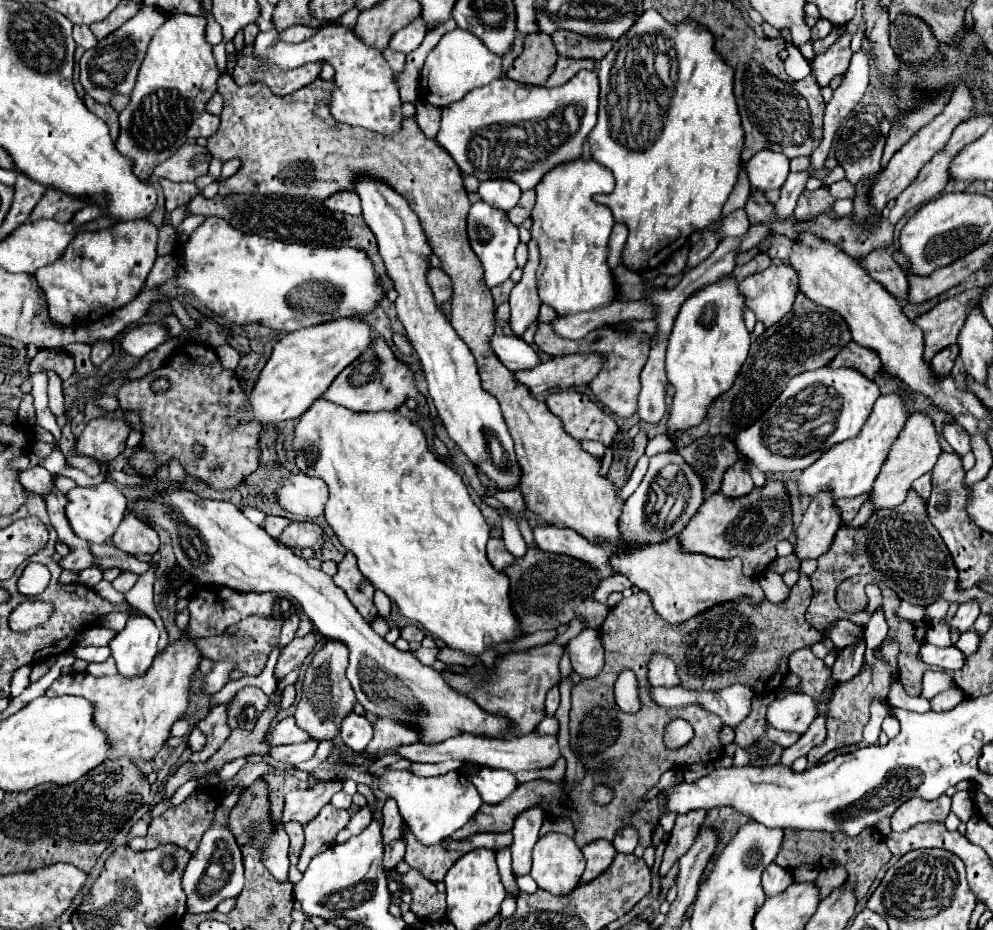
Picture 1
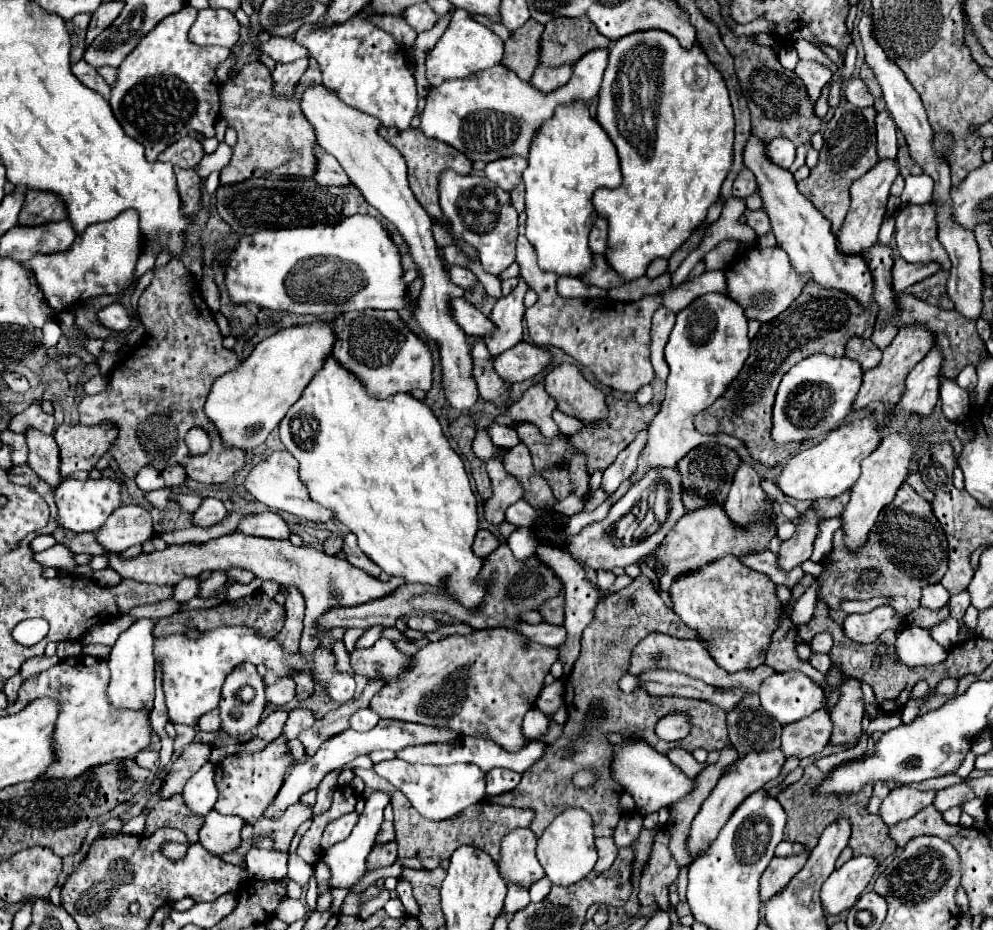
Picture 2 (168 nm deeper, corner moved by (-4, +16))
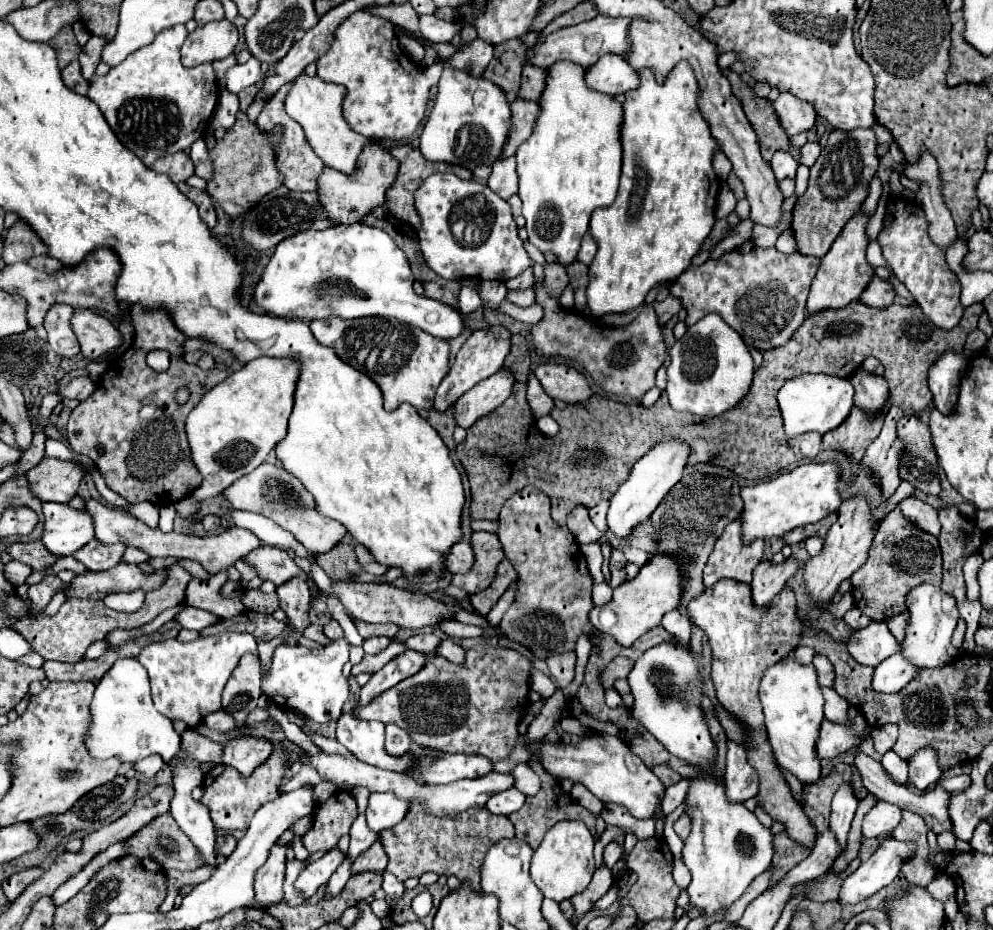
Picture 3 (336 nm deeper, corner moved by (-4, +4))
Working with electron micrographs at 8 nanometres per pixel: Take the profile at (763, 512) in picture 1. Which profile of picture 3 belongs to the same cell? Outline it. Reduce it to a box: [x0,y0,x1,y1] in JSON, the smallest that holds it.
[589,552,681,646]

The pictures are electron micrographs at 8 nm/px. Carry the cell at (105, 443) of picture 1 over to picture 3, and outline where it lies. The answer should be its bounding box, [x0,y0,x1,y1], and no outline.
[27,458,85,502]

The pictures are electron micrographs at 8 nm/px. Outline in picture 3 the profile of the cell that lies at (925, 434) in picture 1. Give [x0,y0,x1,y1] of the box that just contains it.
[805,492,877,606]

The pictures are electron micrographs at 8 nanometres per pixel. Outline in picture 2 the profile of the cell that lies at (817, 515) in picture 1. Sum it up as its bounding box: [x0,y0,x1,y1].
[777,512,819,572]

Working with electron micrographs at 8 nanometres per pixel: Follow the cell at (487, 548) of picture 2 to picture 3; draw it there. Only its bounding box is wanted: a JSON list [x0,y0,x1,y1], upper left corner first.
[447,540,475,574]

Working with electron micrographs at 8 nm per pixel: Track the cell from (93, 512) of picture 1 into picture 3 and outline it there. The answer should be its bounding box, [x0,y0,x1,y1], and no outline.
[43,502,93,556]

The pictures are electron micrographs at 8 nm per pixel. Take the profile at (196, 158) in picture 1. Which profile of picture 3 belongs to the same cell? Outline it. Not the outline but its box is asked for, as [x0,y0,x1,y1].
[151,152,195,184]

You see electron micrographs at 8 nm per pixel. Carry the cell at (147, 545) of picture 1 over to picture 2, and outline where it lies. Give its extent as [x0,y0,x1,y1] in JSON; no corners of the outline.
[95,506,153,554]

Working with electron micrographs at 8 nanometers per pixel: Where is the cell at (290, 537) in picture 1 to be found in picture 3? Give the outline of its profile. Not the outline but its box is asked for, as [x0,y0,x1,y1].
[87,500,263,576]

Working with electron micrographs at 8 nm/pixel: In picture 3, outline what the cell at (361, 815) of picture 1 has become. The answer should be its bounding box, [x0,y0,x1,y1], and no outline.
[295,846,345,896]

